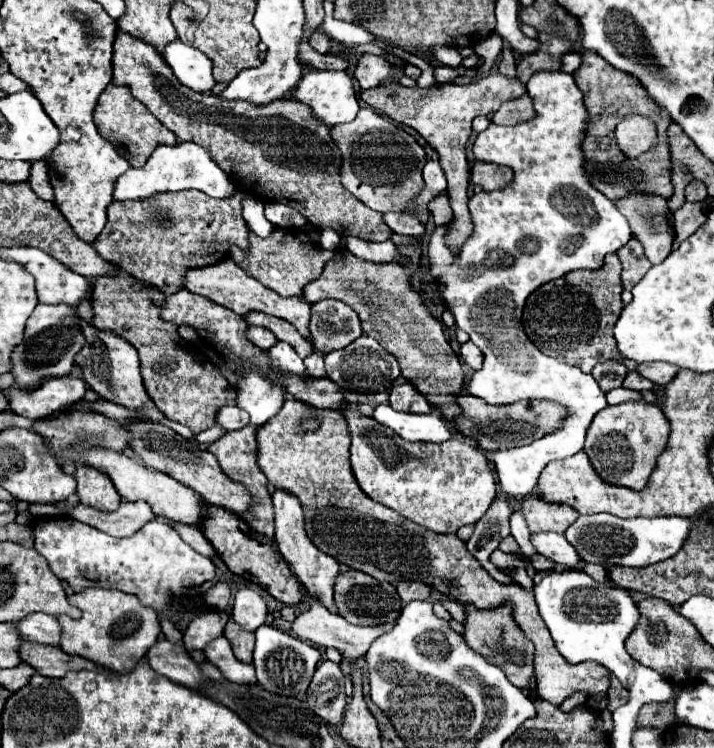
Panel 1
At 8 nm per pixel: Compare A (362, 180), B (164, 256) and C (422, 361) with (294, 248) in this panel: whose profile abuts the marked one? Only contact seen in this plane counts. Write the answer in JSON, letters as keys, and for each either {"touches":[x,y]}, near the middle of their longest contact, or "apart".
{"A":"apart","B":{"touches":[239,247]},"C":{"touches":[319,275]}}

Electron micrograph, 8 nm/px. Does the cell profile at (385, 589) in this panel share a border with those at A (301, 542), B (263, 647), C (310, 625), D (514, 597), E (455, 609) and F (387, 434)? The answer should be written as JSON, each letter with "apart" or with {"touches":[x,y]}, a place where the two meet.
{"A":{"touches":[333,592]},"B":"apart","C":{"touches":[360,624]},"D":{"touches":[372,576]},"E":"apart","F":"apart"}

